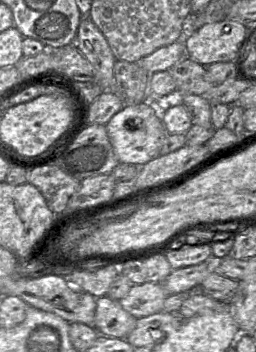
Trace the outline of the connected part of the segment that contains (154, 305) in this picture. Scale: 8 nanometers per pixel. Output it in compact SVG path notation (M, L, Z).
M144 282L131 285L128 294L119 302L127 312L139 319L161 312L168 296L162 283Z

